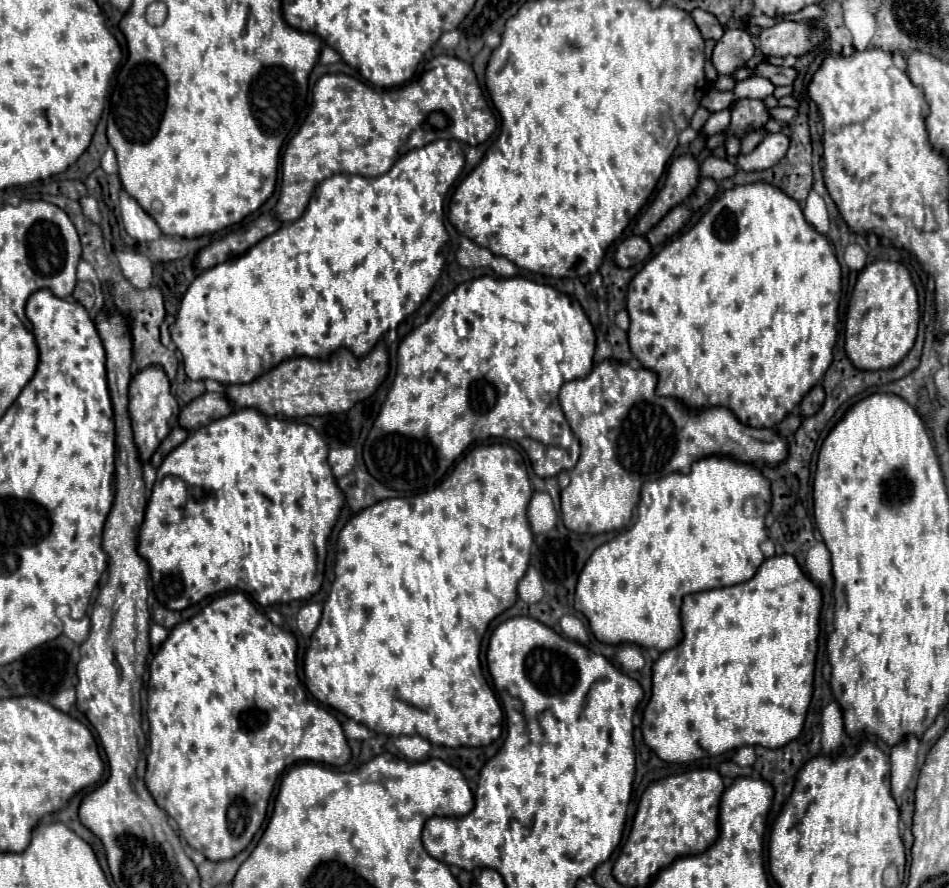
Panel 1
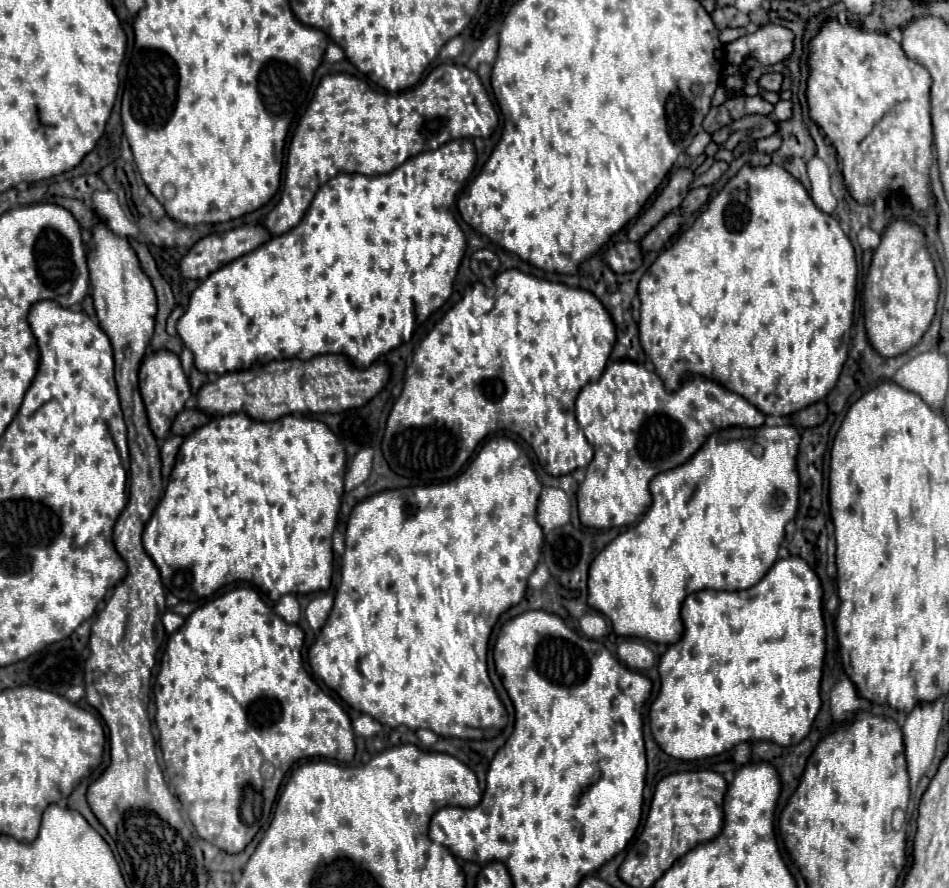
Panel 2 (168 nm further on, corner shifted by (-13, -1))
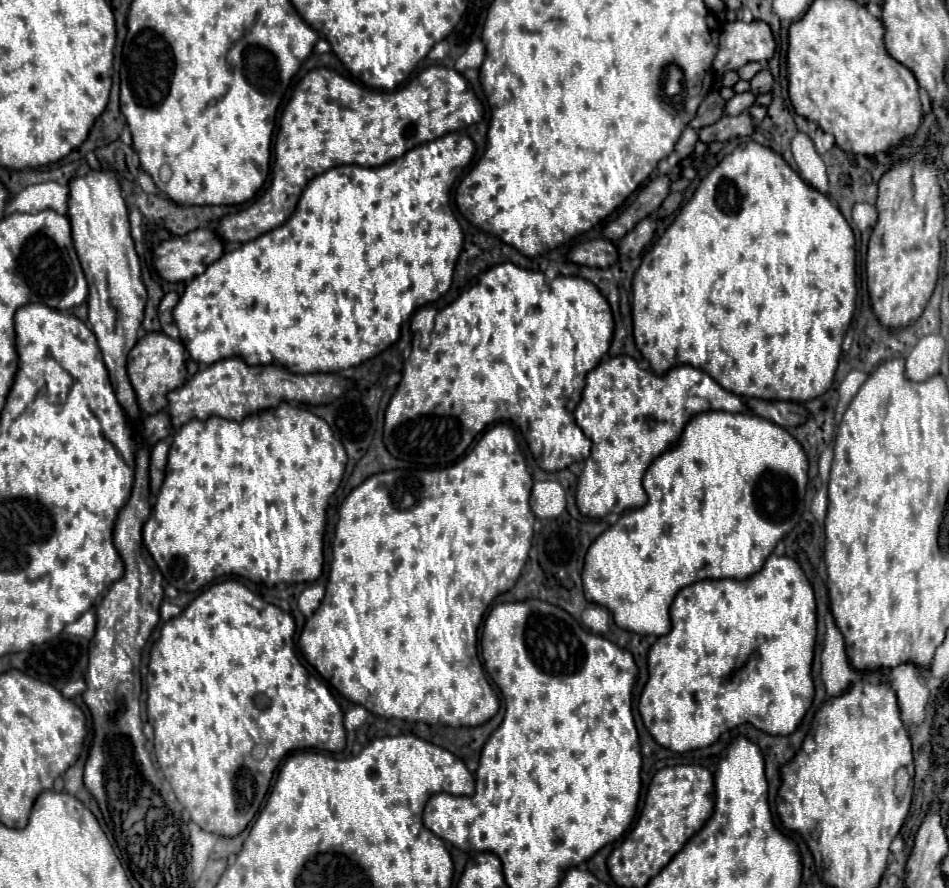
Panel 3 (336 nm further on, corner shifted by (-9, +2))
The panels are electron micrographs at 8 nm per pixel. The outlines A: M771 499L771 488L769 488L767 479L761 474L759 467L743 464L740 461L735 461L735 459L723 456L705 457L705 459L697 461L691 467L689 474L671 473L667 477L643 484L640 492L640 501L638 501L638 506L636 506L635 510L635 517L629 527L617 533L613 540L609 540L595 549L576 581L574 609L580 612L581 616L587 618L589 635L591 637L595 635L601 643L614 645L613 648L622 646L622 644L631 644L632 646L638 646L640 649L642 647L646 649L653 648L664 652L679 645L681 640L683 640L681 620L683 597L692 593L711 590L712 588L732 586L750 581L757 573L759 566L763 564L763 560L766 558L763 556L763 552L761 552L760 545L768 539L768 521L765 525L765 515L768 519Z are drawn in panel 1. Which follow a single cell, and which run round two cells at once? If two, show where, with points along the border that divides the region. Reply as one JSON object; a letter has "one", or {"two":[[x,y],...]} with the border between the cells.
{"A":"one"}

